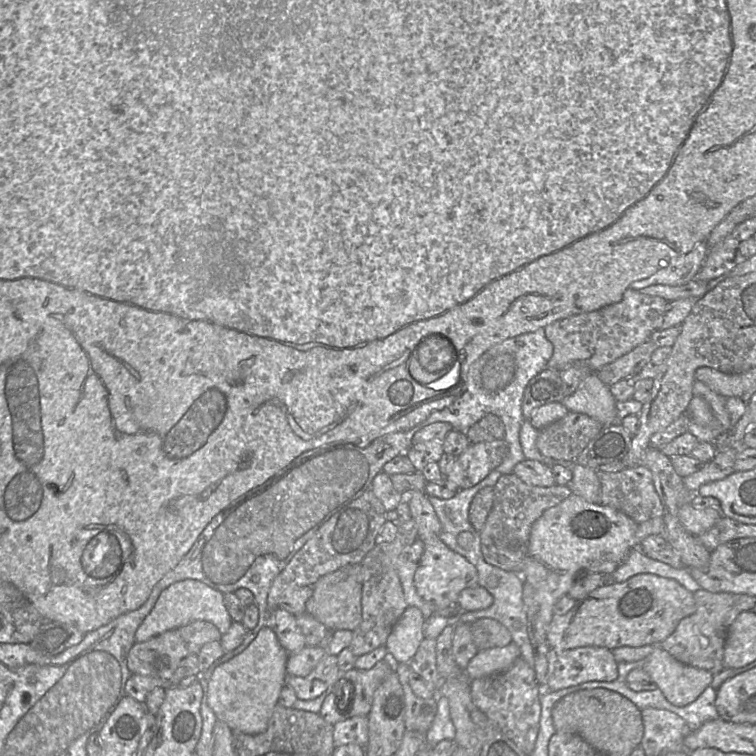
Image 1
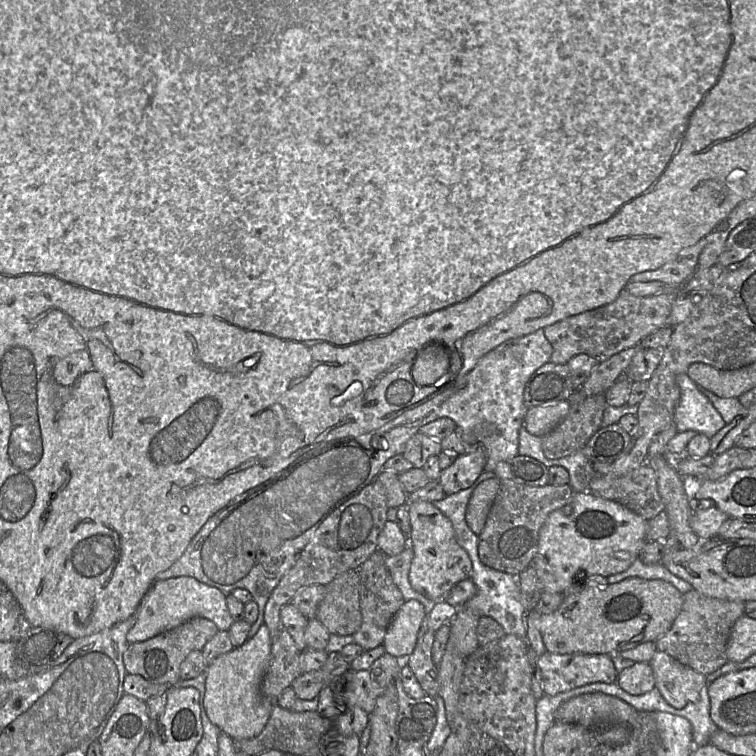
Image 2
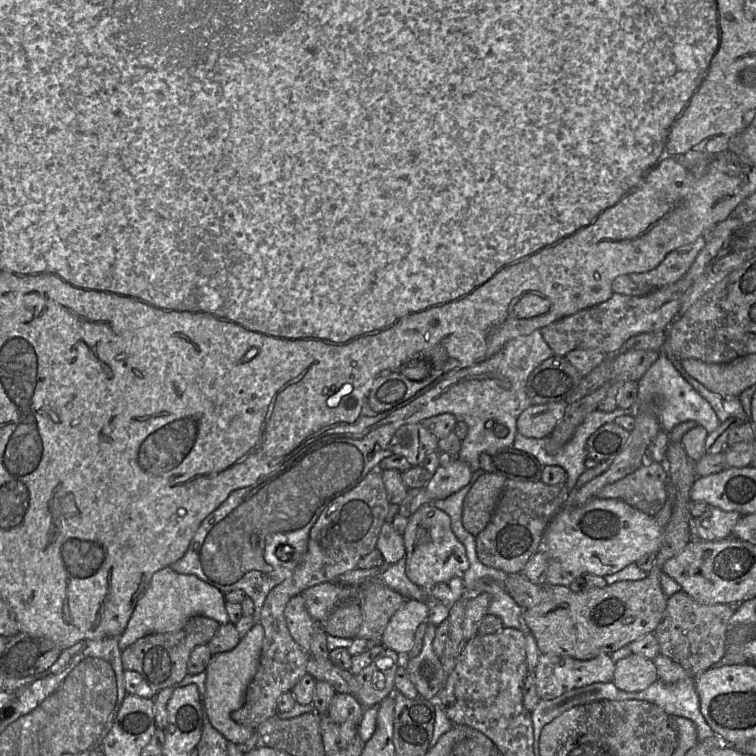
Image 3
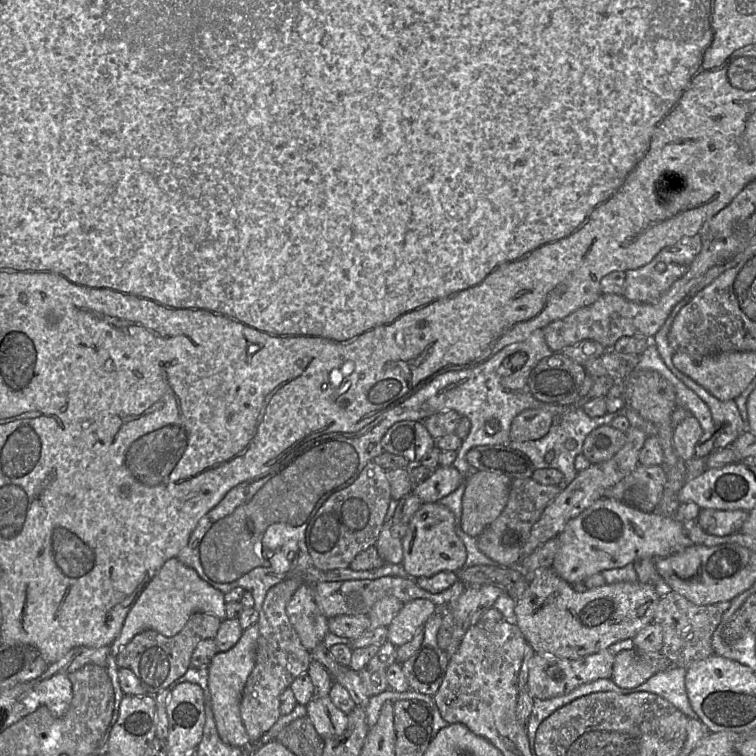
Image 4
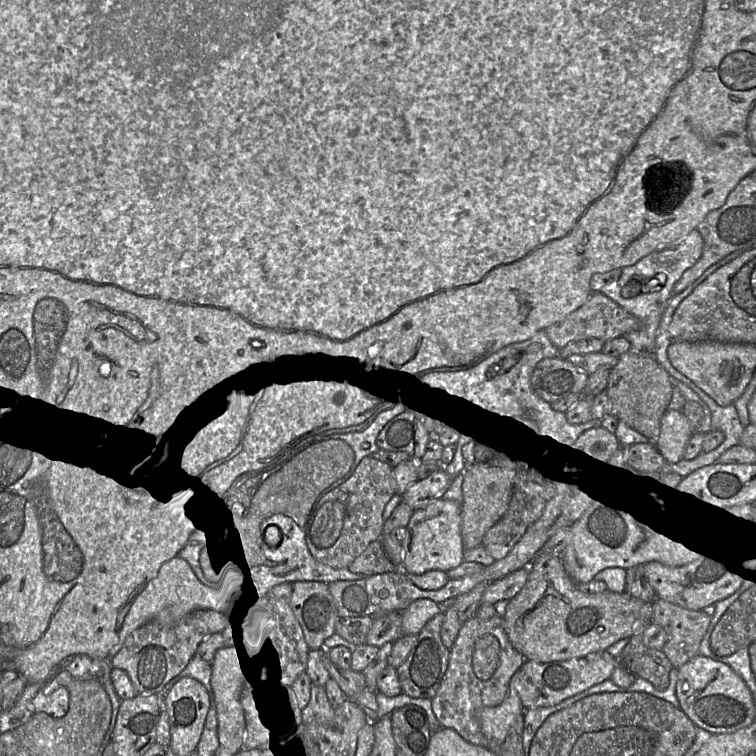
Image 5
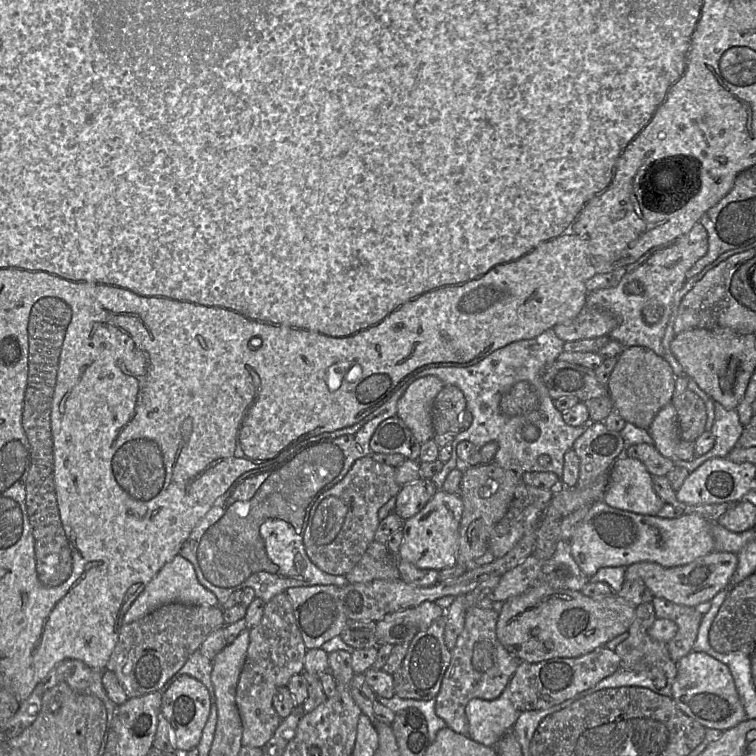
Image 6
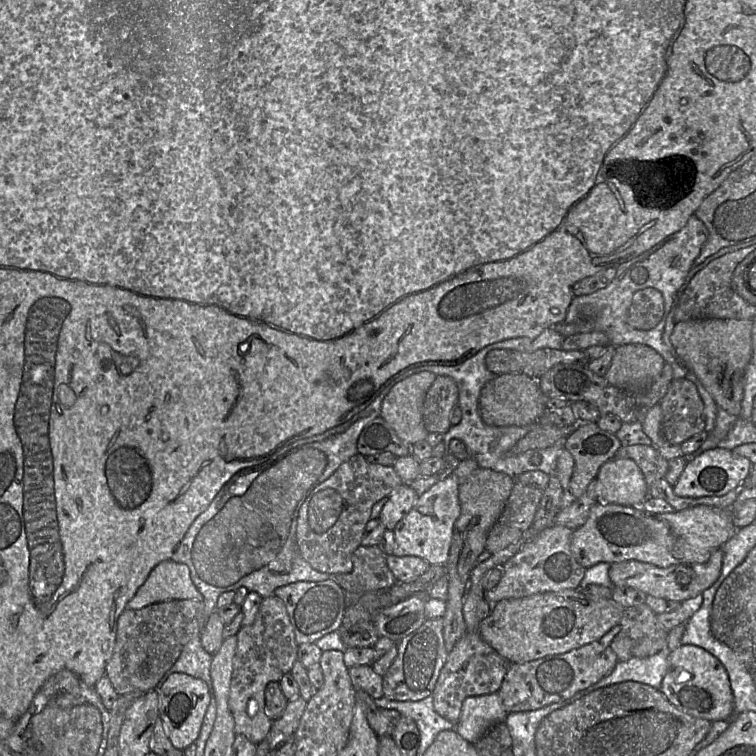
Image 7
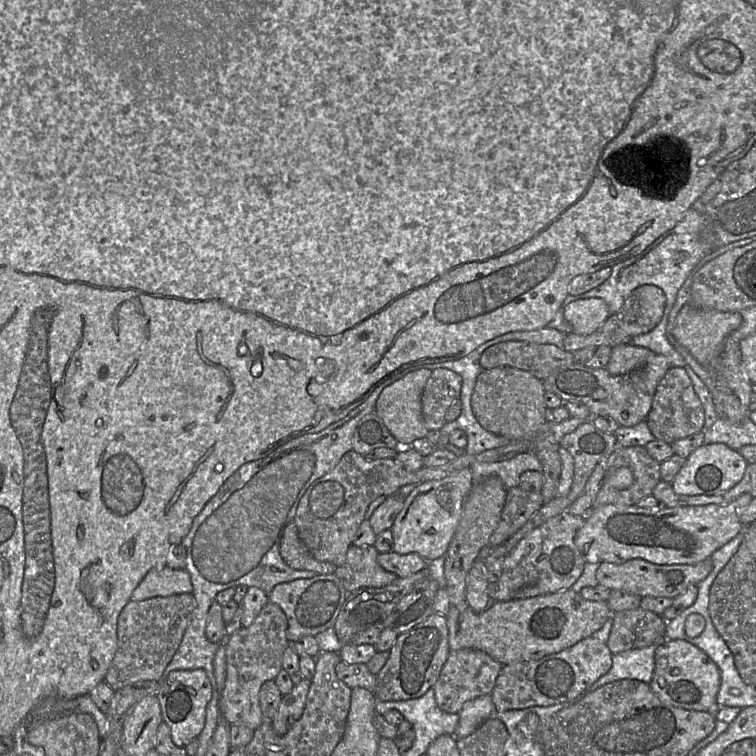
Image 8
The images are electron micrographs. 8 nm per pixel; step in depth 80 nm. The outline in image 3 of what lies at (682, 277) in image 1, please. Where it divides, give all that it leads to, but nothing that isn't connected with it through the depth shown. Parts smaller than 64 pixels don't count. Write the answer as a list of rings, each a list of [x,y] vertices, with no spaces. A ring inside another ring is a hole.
[[[700,236],[693,243],[668,253],[655,269],[648,272],[631,273],[628,276],[636,284],[647,284],[655,289],[673,284],[686,274],[704,246],[705,239]]]

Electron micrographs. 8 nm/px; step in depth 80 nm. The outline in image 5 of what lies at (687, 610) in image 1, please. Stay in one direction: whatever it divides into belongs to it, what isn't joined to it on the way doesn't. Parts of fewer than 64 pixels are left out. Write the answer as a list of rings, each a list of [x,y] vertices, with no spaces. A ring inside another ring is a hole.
[[[538,553],[529,565],[529,577],[523,589],[508,601],[503,620],[508,638],[525,661],[564,661],[584,657],[590,653],[606,650],[617,641],[631,637],[644,602],[626,592],[605,591],[586,595],[565,571],[561,557]]]

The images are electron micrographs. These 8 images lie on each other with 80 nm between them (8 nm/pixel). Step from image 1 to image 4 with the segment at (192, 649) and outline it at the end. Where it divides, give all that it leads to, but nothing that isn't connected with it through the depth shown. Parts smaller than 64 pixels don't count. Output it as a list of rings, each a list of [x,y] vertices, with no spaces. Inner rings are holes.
[[[201,612],[194,613],[184,628],[172,637],[166,637],[154,630],[145,630],[119,651],[116,664],[119,668],[131,670],[147,694],[157,694],[186,673],[191,667],[191,657],[197,645],[203,640],[214,639],[221,622],[218,617]]]

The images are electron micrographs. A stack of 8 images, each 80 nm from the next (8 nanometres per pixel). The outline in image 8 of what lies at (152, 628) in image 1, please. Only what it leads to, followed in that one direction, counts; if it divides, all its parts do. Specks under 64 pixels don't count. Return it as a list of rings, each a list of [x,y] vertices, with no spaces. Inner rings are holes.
[[[167,566],[149,571],[133,591],[131,600],[142,601],[154,597],[192,594],[190,575],[183,569]]]

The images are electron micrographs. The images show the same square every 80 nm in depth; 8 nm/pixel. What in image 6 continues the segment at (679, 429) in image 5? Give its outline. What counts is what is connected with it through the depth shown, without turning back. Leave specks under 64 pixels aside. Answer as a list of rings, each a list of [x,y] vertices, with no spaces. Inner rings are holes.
[[[670,403],[655,416],[648,433],[653,439],[656,449],[666,458],[673,459],[679,437],[677,412]]]

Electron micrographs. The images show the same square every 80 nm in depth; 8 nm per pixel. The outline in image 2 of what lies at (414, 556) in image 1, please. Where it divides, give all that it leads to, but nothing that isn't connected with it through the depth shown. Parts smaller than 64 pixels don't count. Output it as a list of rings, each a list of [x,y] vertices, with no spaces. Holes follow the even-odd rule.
[[[406,546],[405,549],[398,555],[386,557],[385,565],[389,570],[389,573],[401,591],[405,601],[417,600],[419,601],[428,615],[436,602],[426,598],[419,592],[413,589],[409,581],[409,571],[411,567],[411,562],[413,560],[414,552],[412,546]]]

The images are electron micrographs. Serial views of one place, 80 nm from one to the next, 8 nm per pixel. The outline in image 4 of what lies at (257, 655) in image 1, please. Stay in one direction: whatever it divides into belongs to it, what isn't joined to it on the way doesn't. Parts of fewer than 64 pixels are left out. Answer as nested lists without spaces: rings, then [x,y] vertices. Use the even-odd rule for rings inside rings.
[[[255,623],[243,630],[241,638],[230,650],[218,652],[208,666],[208,685],[213,715],[221,740],[233,747],[247,748],[250,739],[240,714],[240,703],[247,678],[255,665],[259,627]]]

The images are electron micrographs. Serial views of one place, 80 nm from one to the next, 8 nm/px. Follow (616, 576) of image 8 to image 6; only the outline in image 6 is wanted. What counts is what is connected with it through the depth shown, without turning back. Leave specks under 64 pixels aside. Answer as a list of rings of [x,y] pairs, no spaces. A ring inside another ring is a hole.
[[[712,551],[695,561],[677,567],[663,567],[654,562],[638,562],[625,568],[625,580],[642,580],[658,598],[679,605],[695,607],[711,600],[721,590],[727,588],[737,569],[738,557],[734,553]]]

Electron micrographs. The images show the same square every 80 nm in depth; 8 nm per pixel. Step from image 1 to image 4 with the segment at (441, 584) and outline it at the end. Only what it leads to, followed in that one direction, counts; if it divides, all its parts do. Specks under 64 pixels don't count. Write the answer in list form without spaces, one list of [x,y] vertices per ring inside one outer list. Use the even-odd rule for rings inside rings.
[[[424,503],[408,523],[408,531],[401,539],[403,548],[402,565],[413,579],[433,576],[439,572],[457,573],[466,562],[466,549],[455,531],[455,518],[446,506]]]

